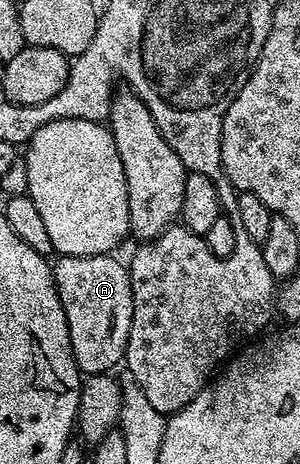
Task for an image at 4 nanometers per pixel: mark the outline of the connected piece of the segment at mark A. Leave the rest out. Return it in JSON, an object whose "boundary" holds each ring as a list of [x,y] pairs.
{"boundary":[[[115,254],[62,255],[52,267],[52,284],[64,310],[68,347],[76,370],[85,376],[103,375],[121,366],[132,324],[132,277]]]}

